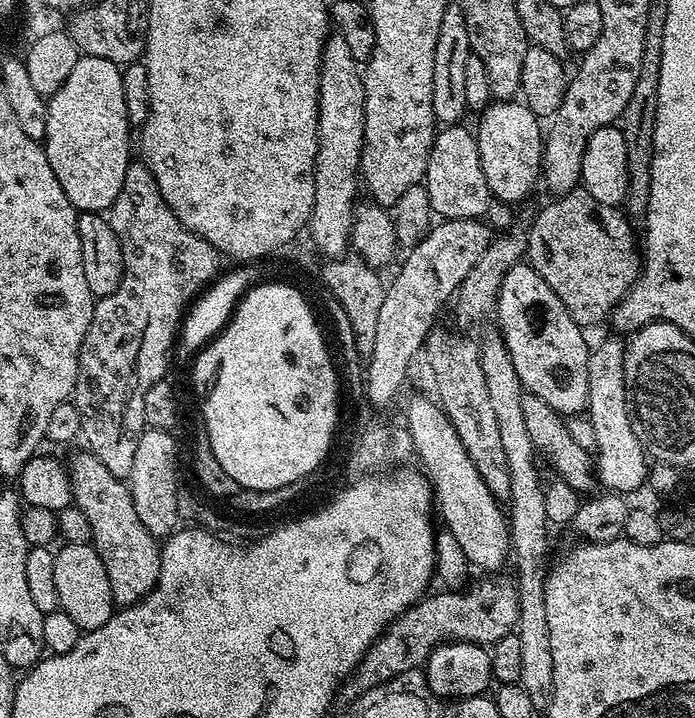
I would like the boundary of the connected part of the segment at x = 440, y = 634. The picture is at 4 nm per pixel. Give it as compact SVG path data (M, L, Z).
M511 579L508 580L484 580L481 584L473 583L465 592L439 590L440 592L433 591L425 595L387 624L383 632L372 641L372 645L364 651L364 656L360 659L362 668L357 668L360 674L352 676L354 682L345 679L342 692L344 689L349 698L355 698L371 688L395 681L410 669L427 664L428 656L437 644L467 642L491 646L506 638L506 634L516 632L519 622L519 594L517 585Z

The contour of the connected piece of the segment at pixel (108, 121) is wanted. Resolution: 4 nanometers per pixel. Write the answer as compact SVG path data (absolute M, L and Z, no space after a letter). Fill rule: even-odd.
M81 55L80 61L70 70L66 82L58 86L53 96L47 97L46 134L43 138L44 153L48 155L50 166L72 205L80 212L103 213L111 208L114 198L122 190L122 178L130 163L128 157L128 115L126 114L126 94L122 94L121 65L106 58Z

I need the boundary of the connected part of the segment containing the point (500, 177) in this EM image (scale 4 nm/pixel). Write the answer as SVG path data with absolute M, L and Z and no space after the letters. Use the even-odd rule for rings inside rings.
M492 102L479 116L480 125L474 128L474 135L478 142L482 174L486 174L486 186L497 201L516 206L542 180L544 136L541 121L523 102Z

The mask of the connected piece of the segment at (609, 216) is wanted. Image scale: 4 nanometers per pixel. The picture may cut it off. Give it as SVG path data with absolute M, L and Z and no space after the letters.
M583 190L565 192L552 198L552 201L532 220L532 228L527 229L528 251L527 263L558 294L562 306L574 318L581 328L591 329L591 324L600 324L609 319L617 302L632 289L636 279L640 277L642 252L638 247L638 236L632 233L633 221L619 207L598 202L598 198L590 198Z

